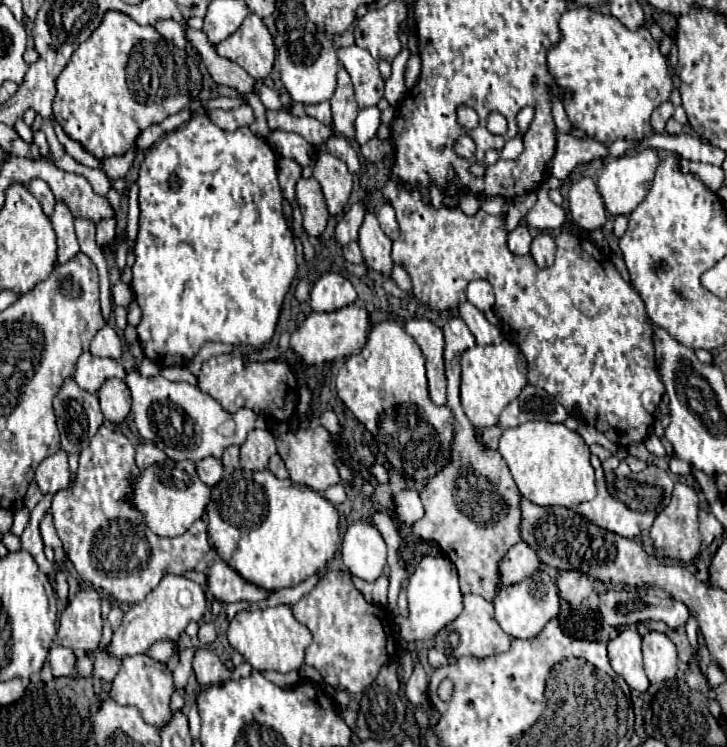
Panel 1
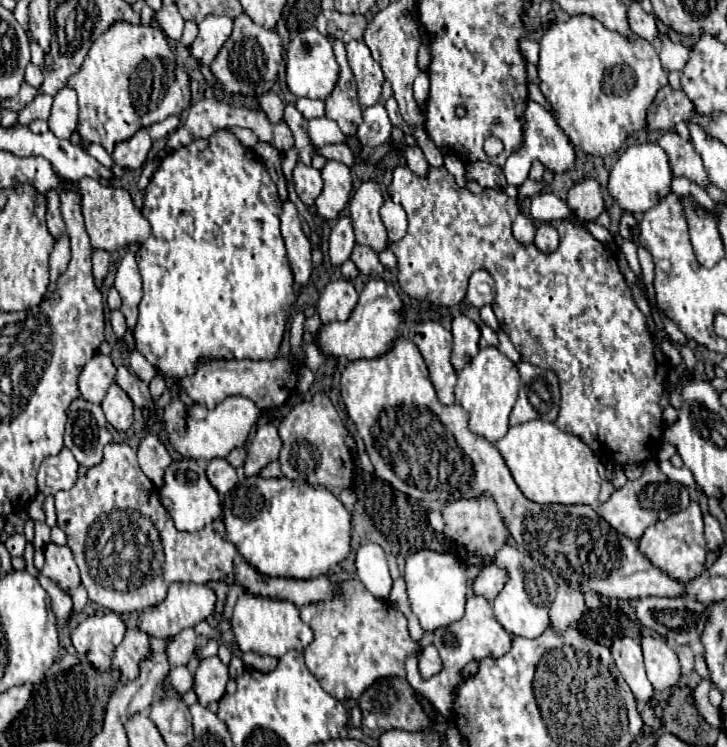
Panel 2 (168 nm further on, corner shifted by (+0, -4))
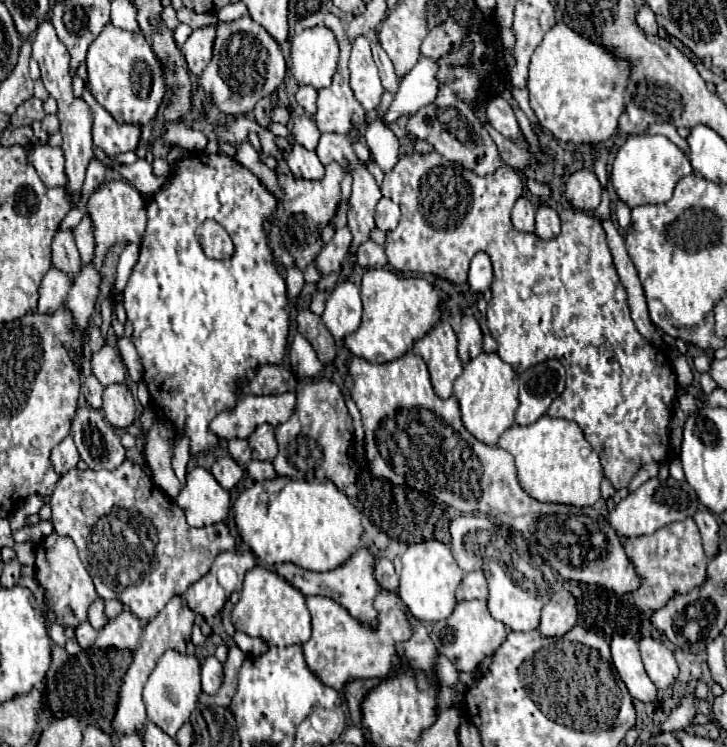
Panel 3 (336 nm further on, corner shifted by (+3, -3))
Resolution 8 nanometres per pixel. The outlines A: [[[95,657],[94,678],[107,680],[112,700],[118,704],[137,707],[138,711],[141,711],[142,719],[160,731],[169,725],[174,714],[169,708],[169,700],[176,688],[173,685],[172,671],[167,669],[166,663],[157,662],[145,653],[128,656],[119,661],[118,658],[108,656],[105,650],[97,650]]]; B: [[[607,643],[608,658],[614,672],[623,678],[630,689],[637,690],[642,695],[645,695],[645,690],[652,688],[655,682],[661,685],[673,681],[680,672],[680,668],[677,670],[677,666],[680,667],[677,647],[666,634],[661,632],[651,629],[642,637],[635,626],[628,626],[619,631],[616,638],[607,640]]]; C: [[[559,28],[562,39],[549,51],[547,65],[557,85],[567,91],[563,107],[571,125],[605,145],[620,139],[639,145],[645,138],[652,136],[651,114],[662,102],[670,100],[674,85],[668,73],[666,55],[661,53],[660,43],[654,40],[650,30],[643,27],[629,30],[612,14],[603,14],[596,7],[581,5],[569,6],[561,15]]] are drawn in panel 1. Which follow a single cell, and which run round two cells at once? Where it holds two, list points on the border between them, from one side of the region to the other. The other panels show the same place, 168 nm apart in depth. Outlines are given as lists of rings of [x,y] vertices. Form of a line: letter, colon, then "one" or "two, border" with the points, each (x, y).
A: two, border (122, 661), (119, 671), (112, 682), (108, 684)
B: two, border (642, 637), (641, 656), (643, 669), (646, 677), (652, 684)
C: one

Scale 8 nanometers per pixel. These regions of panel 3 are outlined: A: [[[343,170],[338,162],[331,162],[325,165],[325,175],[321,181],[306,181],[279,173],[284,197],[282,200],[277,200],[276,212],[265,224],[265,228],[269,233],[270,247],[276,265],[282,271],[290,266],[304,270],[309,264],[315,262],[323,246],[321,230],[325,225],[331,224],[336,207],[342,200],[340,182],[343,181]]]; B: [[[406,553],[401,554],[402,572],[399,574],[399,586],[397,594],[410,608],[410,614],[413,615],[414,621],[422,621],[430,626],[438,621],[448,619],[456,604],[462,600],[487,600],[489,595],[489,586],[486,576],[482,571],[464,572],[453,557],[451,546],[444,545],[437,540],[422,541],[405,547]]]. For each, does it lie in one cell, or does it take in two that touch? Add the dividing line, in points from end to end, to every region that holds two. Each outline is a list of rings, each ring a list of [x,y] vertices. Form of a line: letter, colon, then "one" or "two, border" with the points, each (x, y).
A: one
B: two, border (465, 573), (455, 591), (455, 597), (459, 601)

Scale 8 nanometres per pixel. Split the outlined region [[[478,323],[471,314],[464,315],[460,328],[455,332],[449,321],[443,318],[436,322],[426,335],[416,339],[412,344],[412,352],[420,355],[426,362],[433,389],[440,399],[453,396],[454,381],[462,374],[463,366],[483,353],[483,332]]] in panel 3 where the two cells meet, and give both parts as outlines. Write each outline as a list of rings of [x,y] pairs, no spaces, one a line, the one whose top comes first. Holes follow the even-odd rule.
[[[470,315],[462,316],[462,323],[457,330],[457,355],[463,365],[483,353],[483,332],[478,320]]]
[[[443,318],[436,322],[426,335],[414,341],[411,350],[426,362],[436,395],[440,399],[453,396],[454,381],[464,365],[457,355],[457,335],[449,321]]]

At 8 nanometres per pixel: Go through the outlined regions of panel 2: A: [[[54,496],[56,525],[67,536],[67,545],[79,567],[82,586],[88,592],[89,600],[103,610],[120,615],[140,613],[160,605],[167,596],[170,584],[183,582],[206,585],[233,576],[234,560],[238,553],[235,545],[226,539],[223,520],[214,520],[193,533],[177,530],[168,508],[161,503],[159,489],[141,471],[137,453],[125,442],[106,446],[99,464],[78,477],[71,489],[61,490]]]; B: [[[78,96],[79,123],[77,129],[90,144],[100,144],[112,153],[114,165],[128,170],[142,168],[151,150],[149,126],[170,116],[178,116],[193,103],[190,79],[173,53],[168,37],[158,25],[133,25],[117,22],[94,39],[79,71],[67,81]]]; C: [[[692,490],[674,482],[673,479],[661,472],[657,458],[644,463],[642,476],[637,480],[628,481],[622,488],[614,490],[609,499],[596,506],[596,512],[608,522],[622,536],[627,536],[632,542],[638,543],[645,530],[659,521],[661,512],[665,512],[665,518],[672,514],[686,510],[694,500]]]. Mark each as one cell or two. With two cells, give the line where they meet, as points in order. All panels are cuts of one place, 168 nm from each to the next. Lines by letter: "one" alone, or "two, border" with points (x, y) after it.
A: one
B: two, border (147, 129), (144, 127), (139, 128), (128, 138), (118, 141), (112, 147), (112, 153)
C: one

